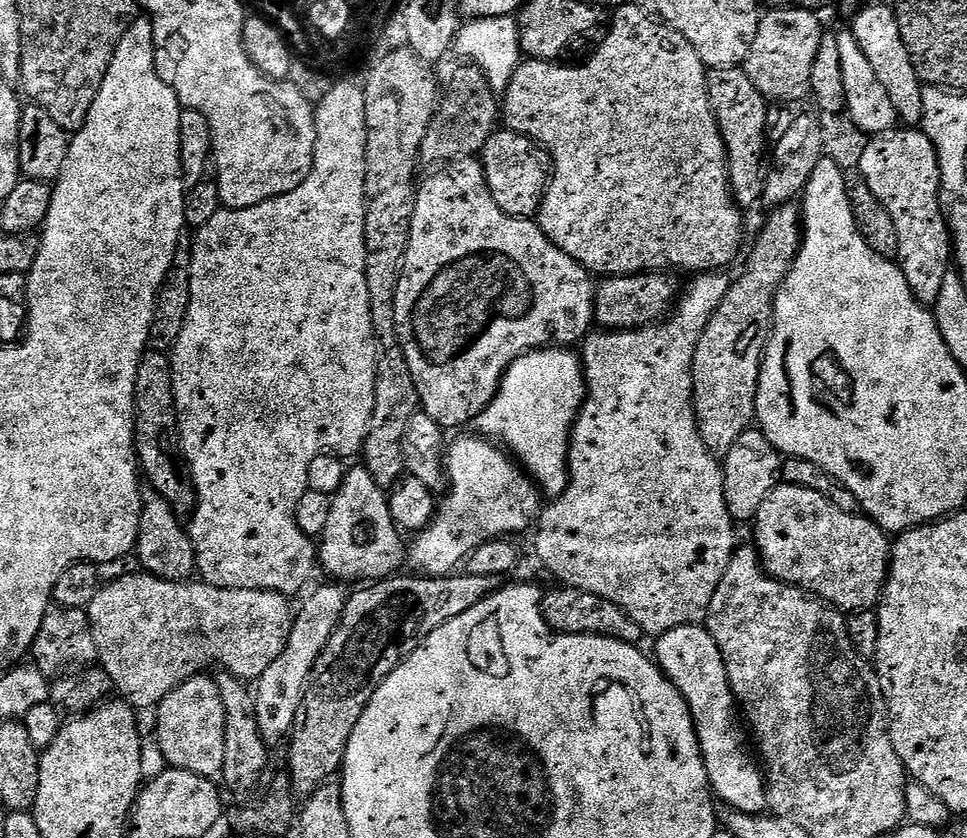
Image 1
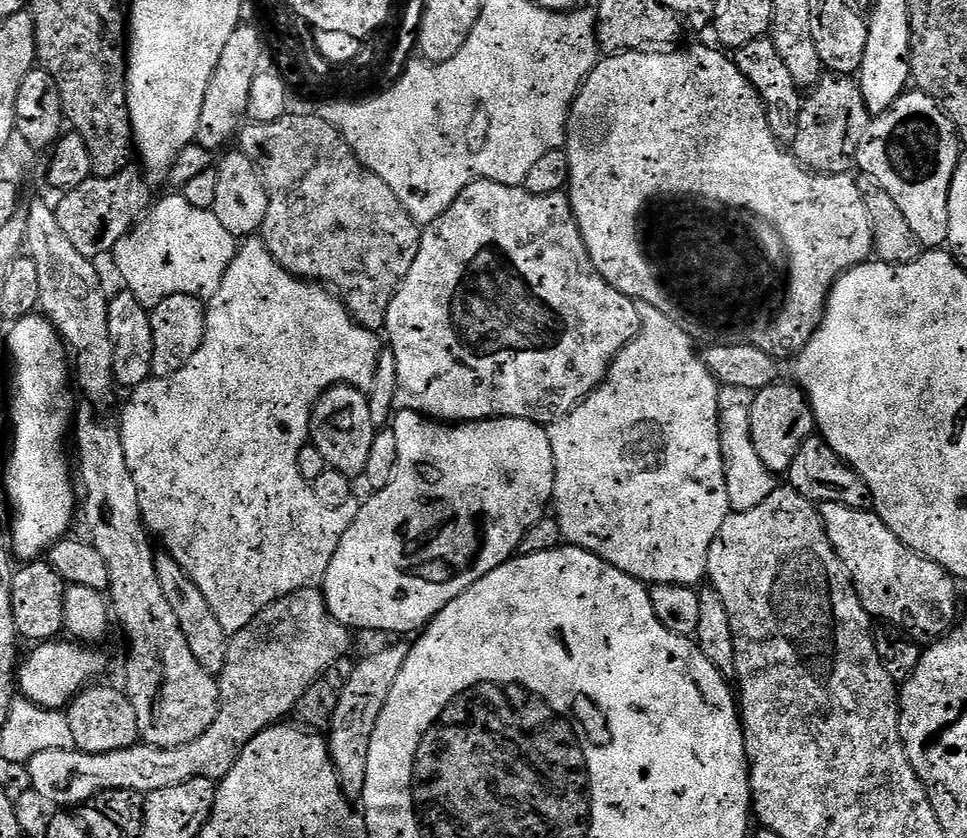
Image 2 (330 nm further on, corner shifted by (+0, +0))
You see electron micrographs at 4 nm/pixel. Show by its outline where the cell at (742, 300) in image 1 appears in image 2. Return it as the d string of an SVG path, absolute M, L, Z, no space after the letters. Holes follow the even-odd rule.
M835 74L821 75L820 80L807 93L800 106L800 117L794 125L796 137L790 143L791 151L805 168L825 176L843 176L853 171L856 163L856 151L862 134L866 134L870 113L860 93L860 85L855 79Z

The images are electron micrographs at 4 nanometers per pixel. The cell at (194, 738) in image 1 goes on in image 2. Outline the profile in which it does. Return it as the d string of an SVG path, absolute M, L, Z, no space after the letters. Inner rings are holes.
M88 416L79 420L80 417L74 424L74 444L76 440L80 461L75 461L74 468L78 473L78 488L82 493L82 520L84 516L88 532L92 535L89 536L90 543L106 562L107 595L114 605L114 620L120 623L128 639L128 669L124 672L128 679L126 695L130 706L134 706L134 715L138 717L141 741L159 748L173 748L194 742L194 738L210 730L220 709L217 677L198 666L198 658L194 658L186 642L186 634L182 634L182 626L178 626L178 617L170 607L170 602L166 602L166 594L162 594L162 582L158 582L156 569L157 553L152 552L154 540L144 524L144 515L138 502L138 486L134 486L132 471L130 466L126 466L126 450L122 450L119 427L115 423L107 424L104 420L91 420Z

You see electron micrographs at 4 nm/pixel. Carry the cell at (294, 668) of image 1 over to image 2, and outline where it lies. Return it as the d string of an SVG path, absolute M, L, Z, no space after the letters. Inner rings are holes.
M400 410L395 413L390 424L393 434L398 438L398 466L394 466L394 478L385 488L375 489L368 501L360 504L354 522L350 522L350 530L342 534L342 542L338 542L338 550L334 550L334 558L330 558L330 570L326 570L322 591L326 598L326 606L332 619L350 630L361 628L364 632L412 632L419 633L428 627L434 617L446 607L462 590L474 586L490 570L502 566L517 555L522 538L534 522L545 519L547 509L554 494L554 450L550 446L547 427L529 420L518 418L501 418L498 420L470 420L467 422L441 422L433 420L420 412Z

